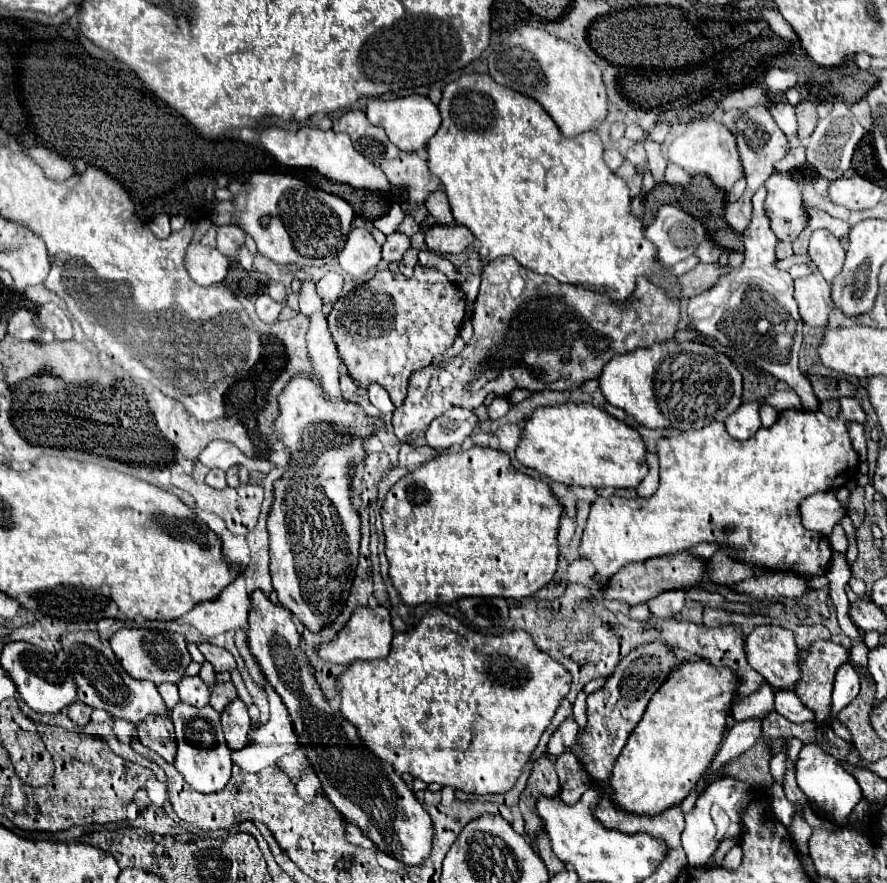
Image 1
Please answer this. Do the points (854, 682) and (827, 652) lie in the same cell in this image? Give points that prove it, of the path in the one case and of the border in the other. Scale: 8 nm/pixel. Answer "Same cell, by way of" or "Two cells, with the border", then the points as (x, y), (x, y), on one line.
Two cells, with the border (832, 715), (832, 690), (834, 687), (834, 678), (837, 669), (839, 669), (839, 667), (843, 665), (843, 663), (849, 661)

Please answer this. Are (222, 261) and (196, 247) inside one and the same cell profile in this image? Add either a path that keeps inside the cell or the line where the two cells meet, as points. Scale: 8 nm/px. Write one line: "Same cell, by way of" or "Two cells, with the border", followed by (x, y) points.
Same cell, by way of (212, 260)

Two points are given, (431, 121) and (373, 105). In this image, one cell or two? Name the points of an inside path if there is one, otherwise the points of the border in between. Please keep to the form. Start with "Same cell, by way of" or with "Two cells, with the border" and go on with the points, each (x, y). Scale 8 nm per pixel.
Same cell, by way of (405, 120)

